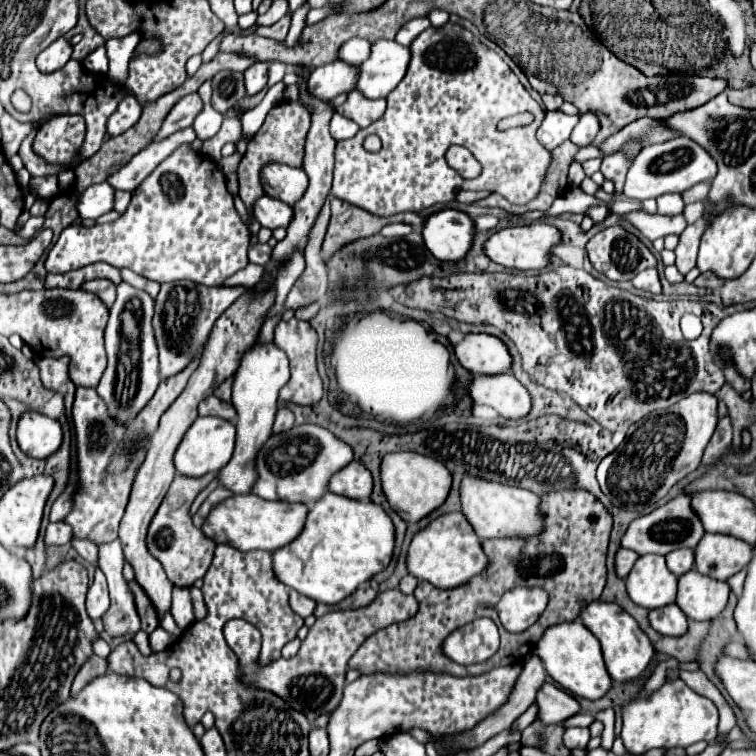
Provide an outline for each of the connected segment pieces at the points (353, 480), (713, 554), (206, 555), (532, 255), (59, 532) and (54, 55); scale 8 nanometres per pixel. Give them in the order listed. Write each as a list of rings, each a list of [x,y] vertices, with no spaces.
[[[351,461],[349,465],[345,465],[345,469],[339,469],[327,485],[327,491],[359,501],[369,501],[371,489],[373,477],[359,461]]]
[[[705,533],[695,547],[695,569],[707,577],[727,581],[741,571],[753,557],[749,543],[731,535]]]
[[[207,473],[205,477],[175,475],[161,507],[157,509],[157,513],[151,519],[151,525],[147,529],[147,549],[163,565],[163,569],[173,585],[179,585],[179,587],[193,585],[197,579],[203,579],[205,571],[211,565],[215,543],[211,539],[203,537],[203,533],[193,525],[193,521],[189,517],[189,507],[195,501],[195,497],[211,483],[213,477],[215,477],[213,473]]]
[[[531,223],[531,225],[515,225],[515,227],[507,227],[501,231],[495,231],[483,245],[485,255],[507,267],[507,269],[519,269],[519,271],[527,271],[527,269],[541,269],[547,265],[547,257],[551,255],[551,247],[555,247],[561,241],[561,233],[559,229],[555,229],[553,225],[547,223]]]
[[[63,521],[49,523],[45,531],[45,545],[65,545],[71,541],[71,529]]]
[[[59,37],[37,55],[37,67],[41,73],[53,73],[61,69],[69,59],[71,59],[71,45],[63,37]]]

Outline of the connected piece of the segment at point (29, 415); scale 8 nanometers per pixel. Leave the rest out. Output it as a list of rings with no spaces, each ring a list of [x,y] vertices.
[[[37,411],[21,413],[15,435],[17,435],[17,445],[29,457],[45,459],[51,453],[55,453],[61,445],[59,421]]]

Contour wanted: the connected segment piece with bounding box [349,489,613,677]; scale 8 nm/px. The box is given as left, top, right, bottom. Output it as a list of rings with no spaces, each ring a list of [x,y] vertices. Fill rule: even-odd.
[[[565,489],[559,493],[541,495],[541,513],[545,513],[545,533],[541,537],[533,537],[533,541],[521,541],[513,537],[497,539],[497,541],[481,541],[483,553],[489,559],[489,565],[455,589],[437,589],[427,581],[419,581],[415,589],[415,597],[419,601],[419,611],[413,619],[395,623],[377,631],[357,653],[351,657],[349,667],[359,669],[361,673],[395,673],[395,671],[415,671],[415,669],[429,669],[429,671],[447,671],[457,677],[465,675],[481,675],[495,667],[523,663],[525,655],[533,651],[535,643],[541,639],[543,631],[551,625],[563,621],[575,621],[585,601],[599,599],[605,587],[605,557],[607,557],[607,543],[609,533],[613,527],[613,517],[605,509],[597,497],[585,493],[583,489]],[[515,585],[539,585],[549,593],[547,611],[539,617],[539,621],[523,633],[509,633],[499,623],[499,617],[493,605],[501,599],[505,591]],[[479,617],[489,617],[499,625],[501,633],[501,647],[491,657],[491,665],[477,665],[477,667],[463,667],[455,661],[449,661],[445,653],[441,653],[441,641],[449,637],[451,631],[475,621]]]

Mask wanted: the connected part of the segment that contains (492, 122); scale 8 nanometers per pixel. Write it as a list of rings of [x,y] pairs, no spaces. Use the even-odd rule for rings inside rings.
[[[449,21],[449,23],[445,23],[443,27],[429,27],[429,29],[425,29],[425,33],[417,35],[417,37],[413,39],[413,45],[409,45],[411,61],[409,61],[407,77],[405,77],[405,79],[401,81],[401,85],[387,97],[387,111],[383,113],[383,117],[381,117],[379,121],[375,121],[373,125],[369,125],[369,127],[365,127],[365,129],[359,129],[359,133],[357,133],[355,137],[337,143],[337,149],[335,149],[335,179],[333,179],[333,189],[331,189],[331,193],[333,193],[335,197],[339,197],[339,199],[343,199],[343,201],[347,201],[347,203],[353,203],[353,205],[357,205],[357,207],[361,207],[361,209],[365,209],[365,211],[369,211],[369,213],[373,213],[373,215],[395,215],[395,213],[401,213],[401,211],[415,211],[415,213],[417,213],[417,211],[425,211],[425,209],[431,209],[431,207],[437,207],[437,205],[447,205],[447,203],[453,203],[455,197],[457,197],[457,193],[463,191],[463,189],[469,189],[469,191],[487,189],[487,191],[491,191],[491,193],[501,193],[507,201],[519,203],[519,205],[529,203],[531,199],[537,197],[539,187],[541,187],[543,177],[545,177],[545,171],[547,171],[547,167],[549,167],[549,163],[551,163],[551,153],[549,153],[545,147],[541,147],[541,143],[539,143],[537,137],[535,137],[535,133],[537,133],[537,129],[539,129],[539,125],[541,125],[541,121],[543,121],[543,117],[545,117],[545,111],[543,111],[541,105],[525,91],[525,87],[523,87],[521,81],[517,79],[517,75],[509,69],[509,65],[507,65],[495,51],[491,51],[491,49],[487,49],[483,43],[479,43],[479,41],[471,35],[471,31],[463,33],[463,35],[459,35],[459,37],[455,35],[455,41],[453,41],[453,39],[451,39],[451,33],[453,33],[453,31],[467,31],[467,29],[463,29],[461,25],[455,25],[455,23]],[[525,111],[529,111],[529,113],[535,115],[535,123],[531,123],[529,127],[515,127],[515,129],[509,129],[509,131],[497,131],[497,123],[499,123],[501,119],[505,119],[507,113],[525,113]],[[371,133],[375,133],[375,135],[381,139],[381,143],[383,143],[381,151],[377,151],[377,153],[369,153],[369,151],[363,147],[365,137],[371,135]],[[451,145],[463,145],[463,147],[467,147],[467,149],[473,153],[473,157],[483,165],[483,173],[481,173],[477,179],[463,179],[455,169],[451,169],[451,167],[447,165],[445,153],[447,153],[447,149],[449,149]]]

